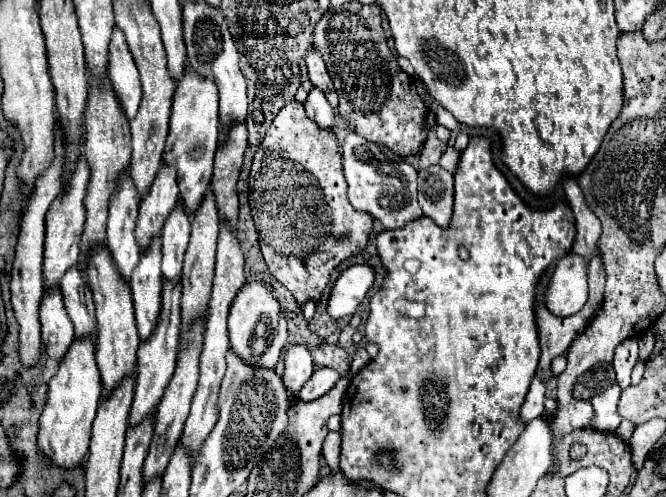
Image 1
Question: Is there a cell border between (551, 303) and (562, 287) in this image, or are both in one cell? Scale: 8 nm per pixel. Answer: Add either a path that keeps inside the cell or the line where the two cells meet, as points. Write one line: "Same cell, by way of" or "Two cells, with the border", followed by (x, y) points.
Same cell, by way of (559, 295)

